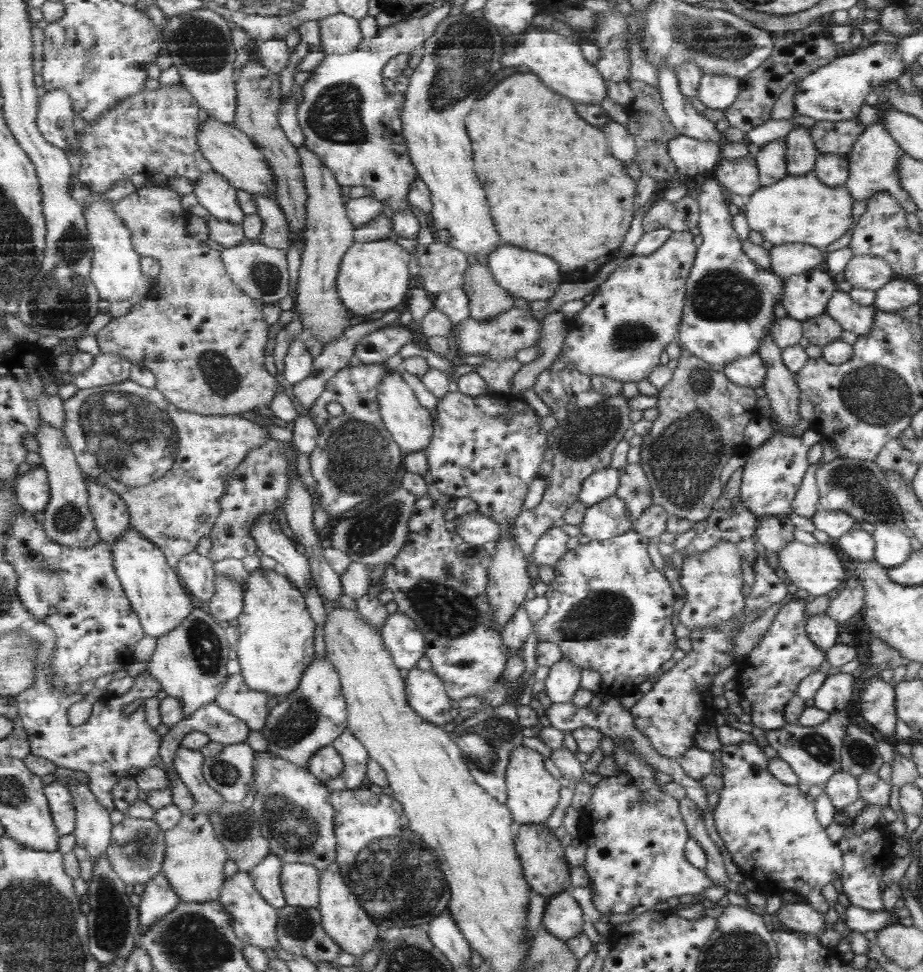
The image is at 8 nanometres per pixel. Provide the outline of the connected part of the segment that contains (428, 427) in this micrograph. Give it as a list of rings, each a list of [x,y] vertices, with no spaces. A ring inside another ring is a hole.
[[[388,368],[388,376],[384,378],[383,386],[379,389],[379,403],[387,427],[406,455],[416,454],[431,447],[436,432],[434,416],[428,408],[420,404],[416,392],[402,378],[400,370],[392,371]]]

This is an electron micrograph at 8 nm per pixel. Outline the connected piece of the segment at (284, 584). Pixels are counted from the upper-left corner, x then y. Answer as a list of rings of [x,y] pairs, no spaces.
[[[262,568],[252,571],[247,580],[245,590],[245,604],[243,615],[239,618],[241,637],[235,653],[238,654],[242,667],[242,674],[246,677],[252,689],[264,691],[272,695],[288,696],[300,687],[312,661],[316,659],[316,622],[308,610],[304,591],[296,584],[282,568]]]

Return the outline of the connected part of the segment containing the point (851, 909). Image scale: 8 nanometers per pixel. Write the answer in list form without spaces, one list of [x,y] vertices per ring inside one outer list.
[[[850,904],[846,908],[845,924],[848,925],[852,931],[860,932],[864,934],[865,932],[870,932],[870,930],[879,931],[888,925],[896,924],[899,921],[899,917],[888,910],[880,910],[880,912],[874,912],[866,910]]]

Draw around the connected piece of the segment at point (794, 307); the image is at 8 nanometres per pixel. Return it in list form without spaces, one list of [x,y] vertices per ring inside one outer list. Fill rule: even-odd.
[[[823,269],[788,276],[785,280],[785,296],[782,305],[787,317],[801,324],[825,313],[828,302],[838,290],[833,276]]]

